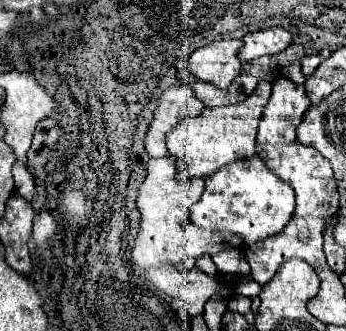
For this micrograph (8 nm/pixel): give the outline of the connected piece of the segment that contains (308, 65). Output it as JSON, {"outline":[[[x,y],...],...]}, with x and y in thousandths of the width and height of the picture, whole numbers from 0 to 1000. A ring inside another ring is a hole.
{"outline":[[[925,163],[887,166],[887,172],[870,184],[870,202],[876,202],[876,227],[882,227],[882,233],[905,227],[905,215],[922,202],[922,190],[928,190],[934,181],[936,175]]]}

